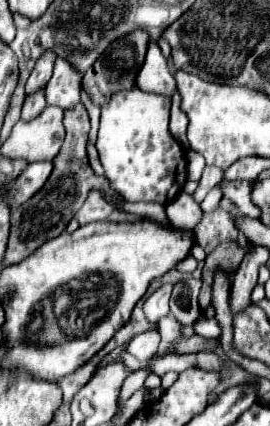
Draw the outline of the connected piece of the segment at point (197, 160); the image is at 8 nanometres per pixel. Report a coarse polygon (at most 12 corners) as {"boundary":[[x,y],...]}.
{"boundary":[[188,151],[188,179],[198,181],[204,171],[204,157]]}

